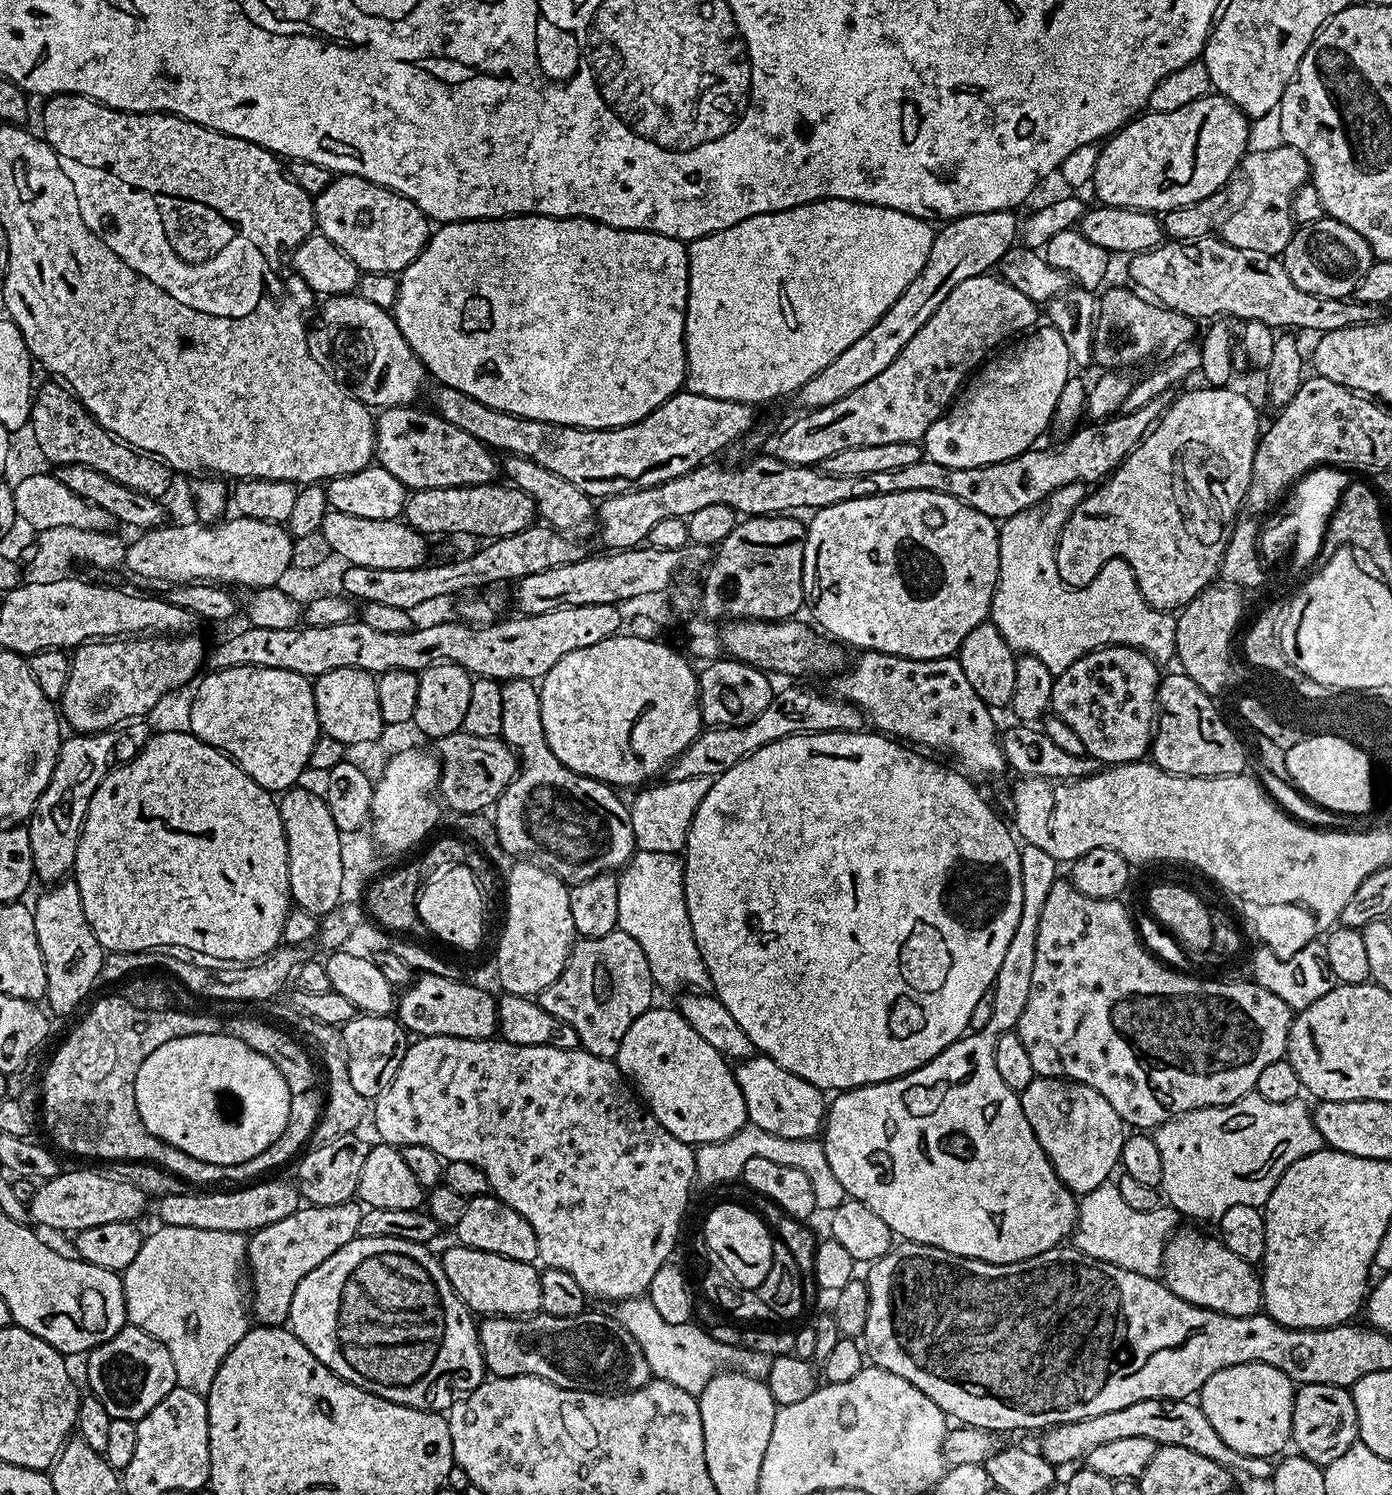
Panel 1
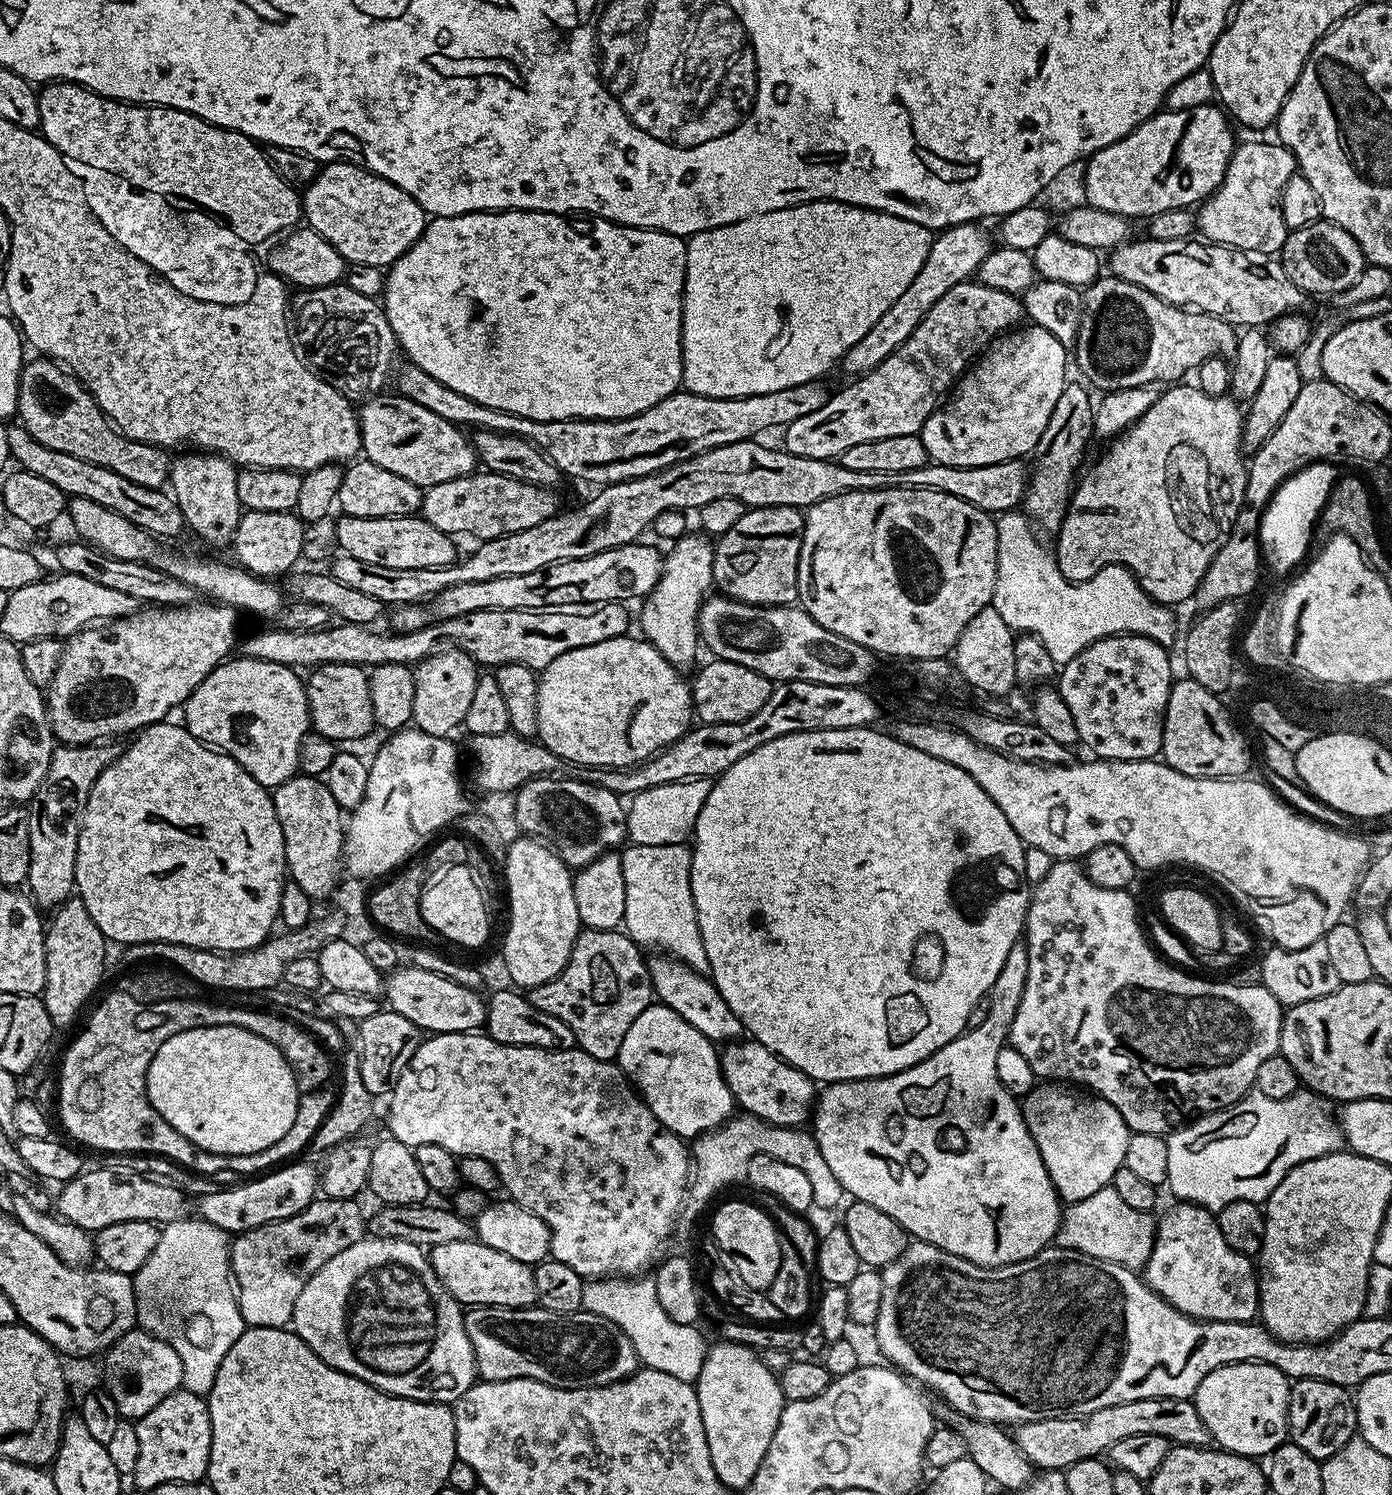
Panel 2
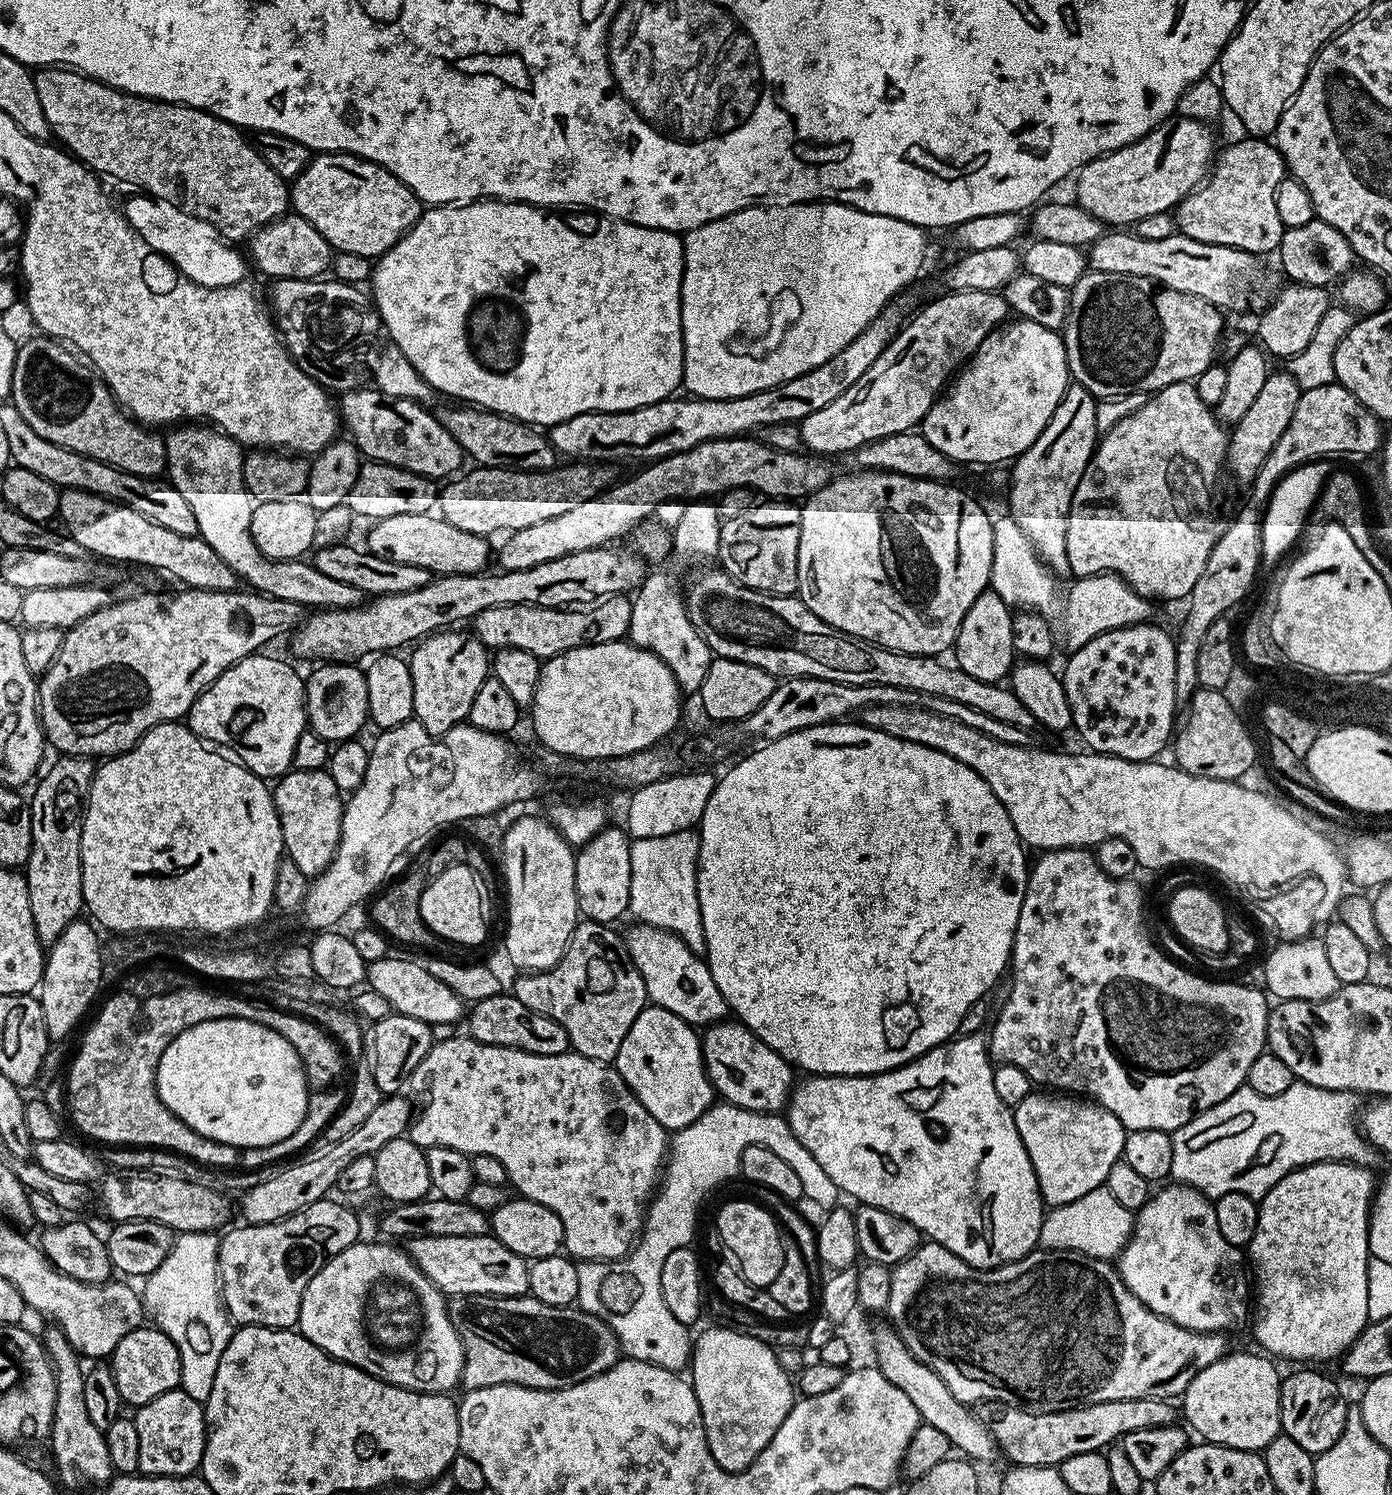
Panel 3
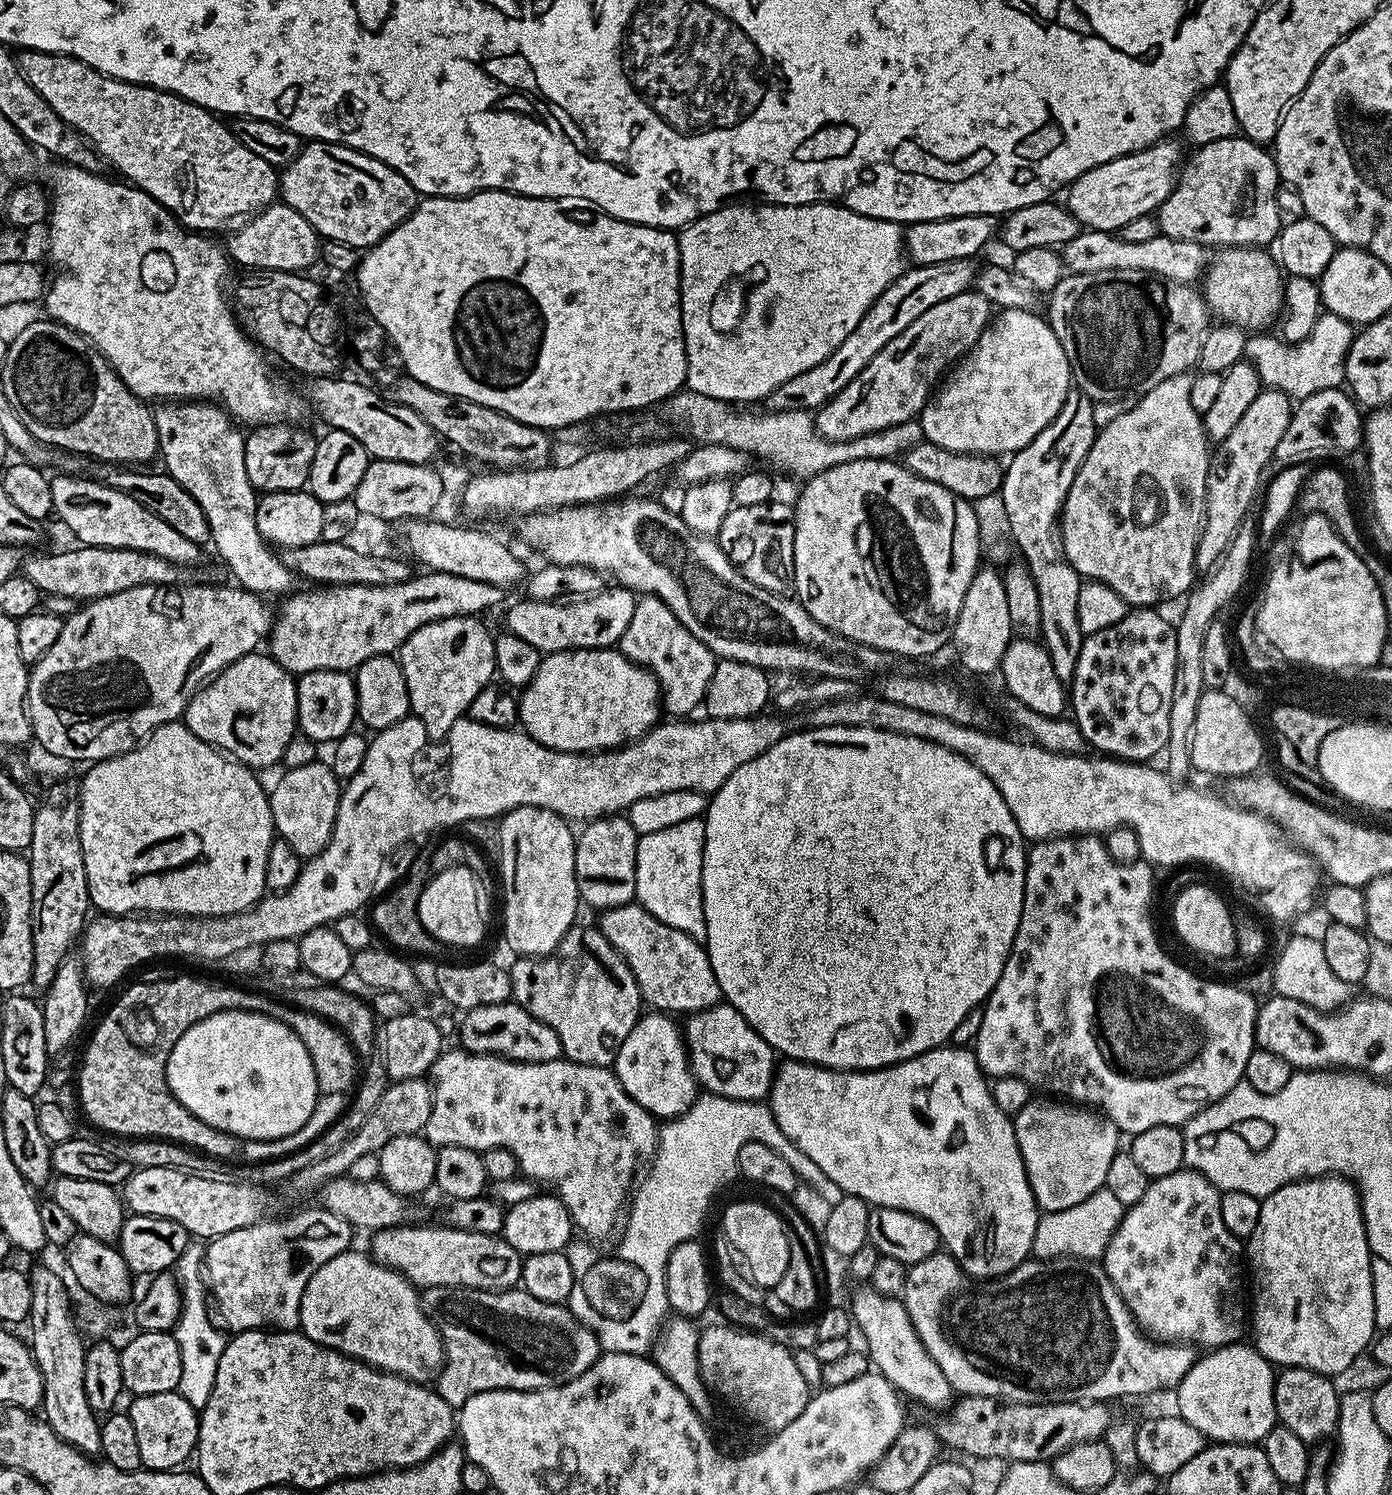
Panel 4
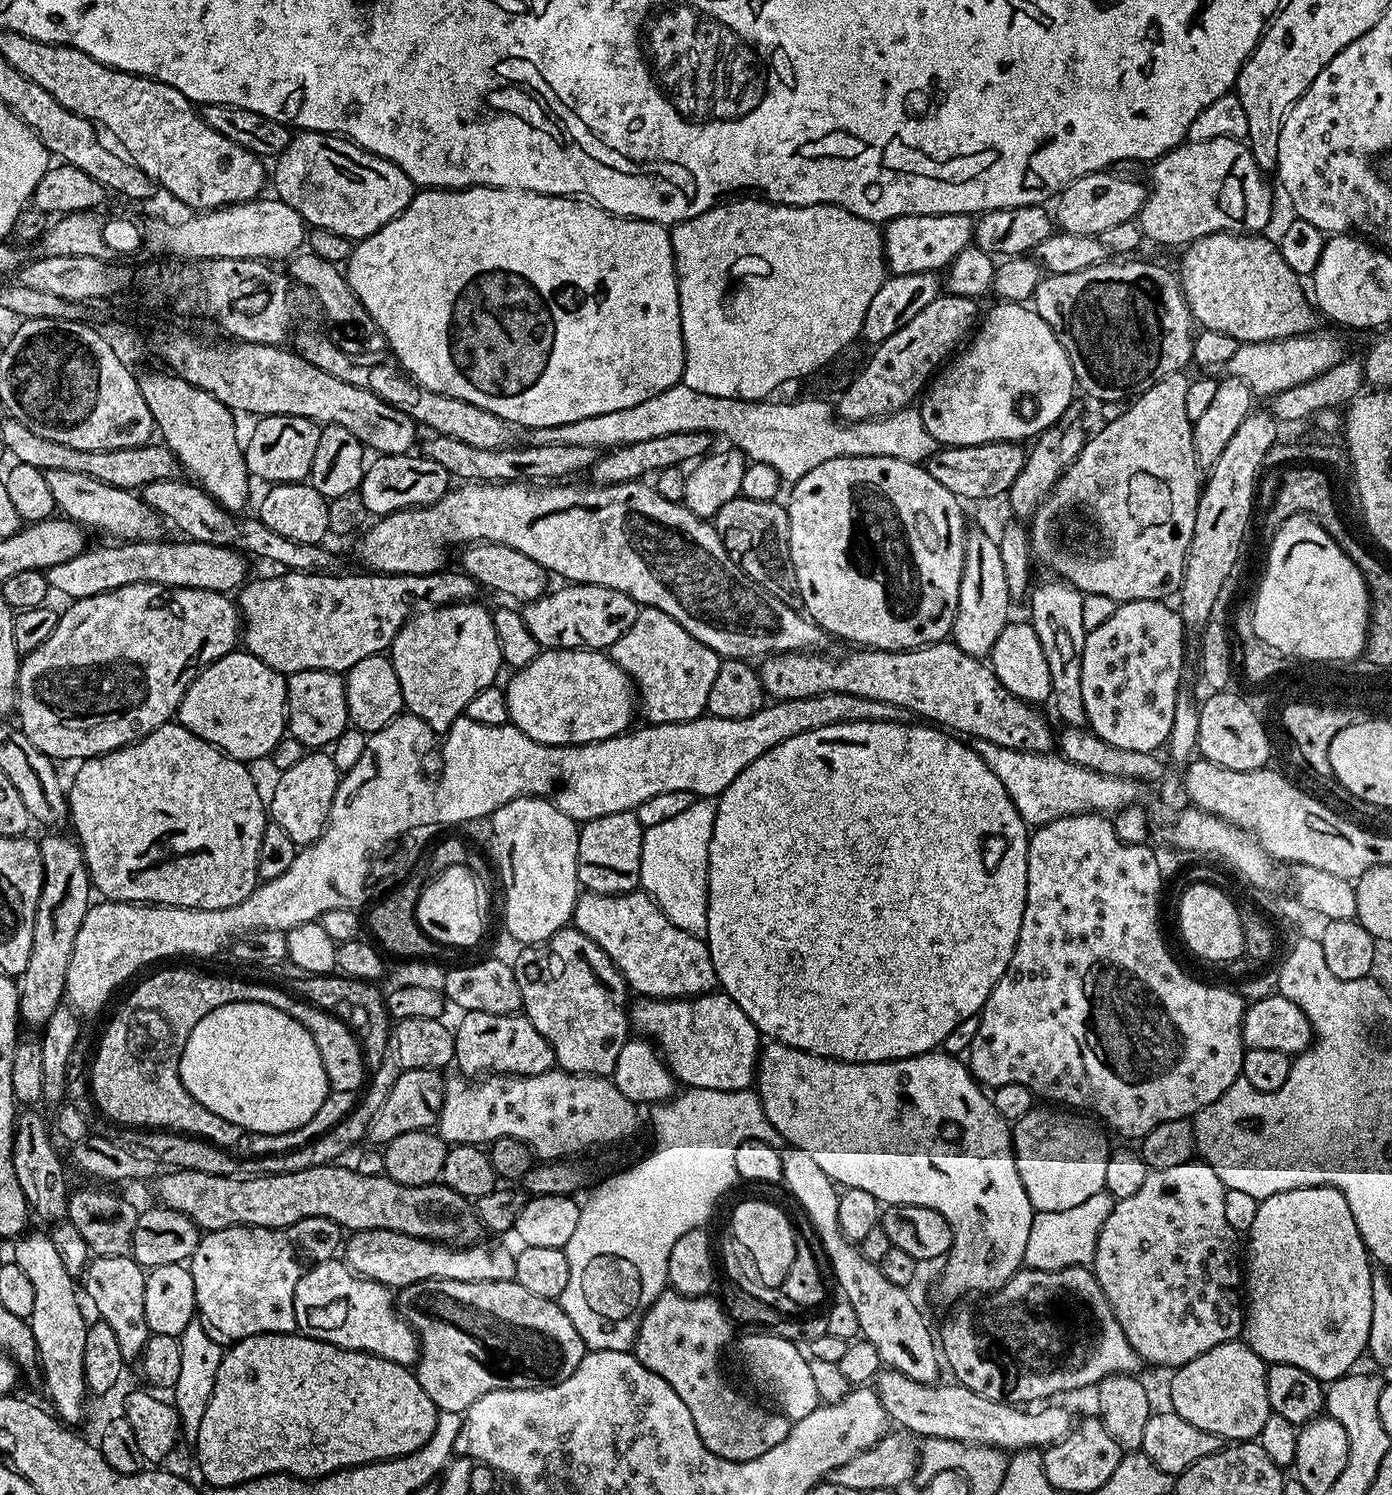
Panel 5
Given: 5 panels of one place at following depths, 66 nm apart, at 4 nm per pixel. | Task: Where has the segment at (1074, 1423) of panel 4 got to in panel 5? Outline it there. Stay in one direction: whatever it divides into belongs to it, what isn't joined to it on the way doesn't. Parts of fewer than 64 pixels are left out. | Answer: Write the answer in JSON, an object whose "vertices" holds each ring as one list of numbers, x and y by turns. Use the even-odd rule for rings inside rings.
{"vertices":[[884,1368,875,1378,874,1391,878,1394,889,1421,916,1438,933,1436,1001,1450,1043,1450,1063,1440,1074,1427,1074,1419,1064,1408,1028,1412,1032,1410,1024,1406,982,1398,982,1394,974,1394,974,1390,955,1382,940,1383,914,1382,914,1378,906,1378,906,1374,898,1370]]}

